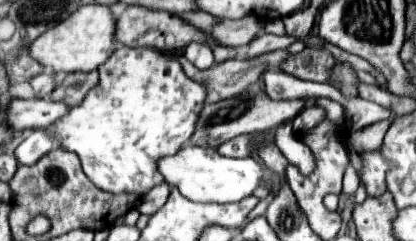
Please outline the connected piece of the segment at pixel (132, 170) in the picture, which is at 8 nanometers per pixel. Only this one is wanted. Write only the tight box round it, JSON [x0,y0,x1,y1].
[46,46,206,196]

